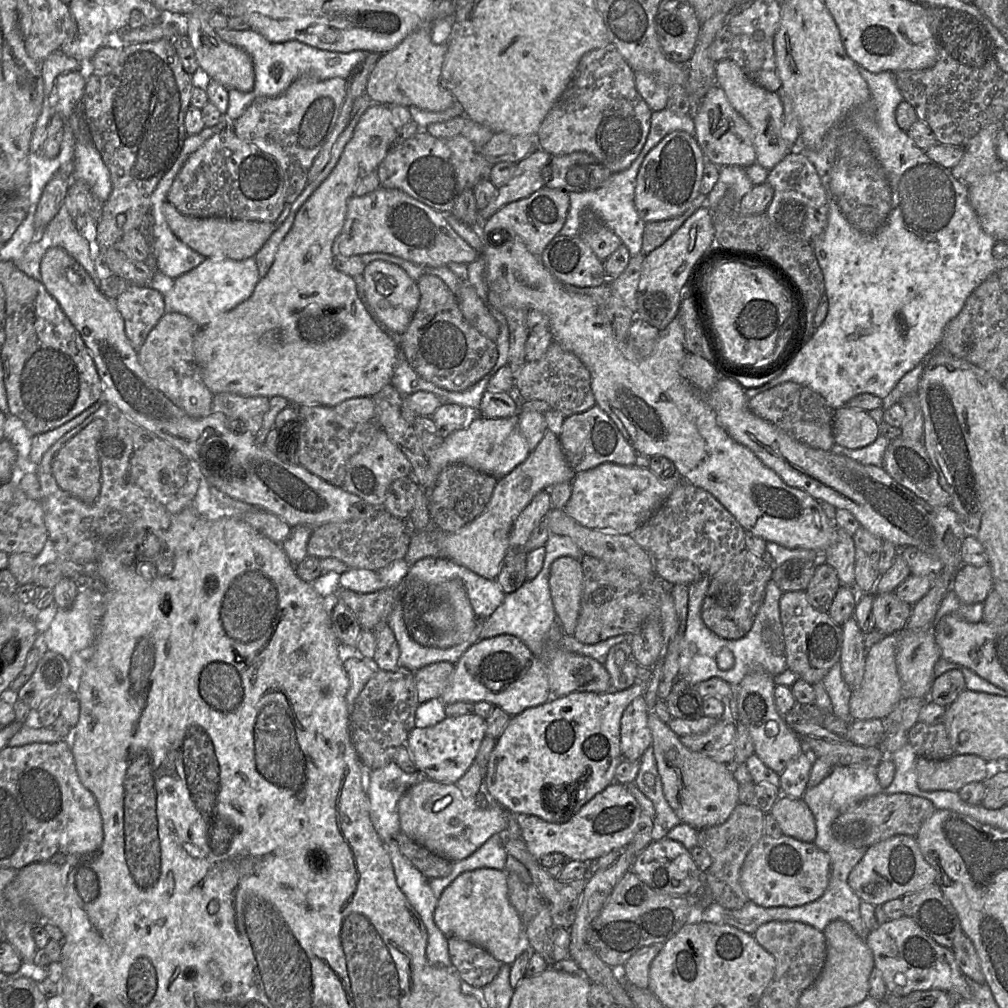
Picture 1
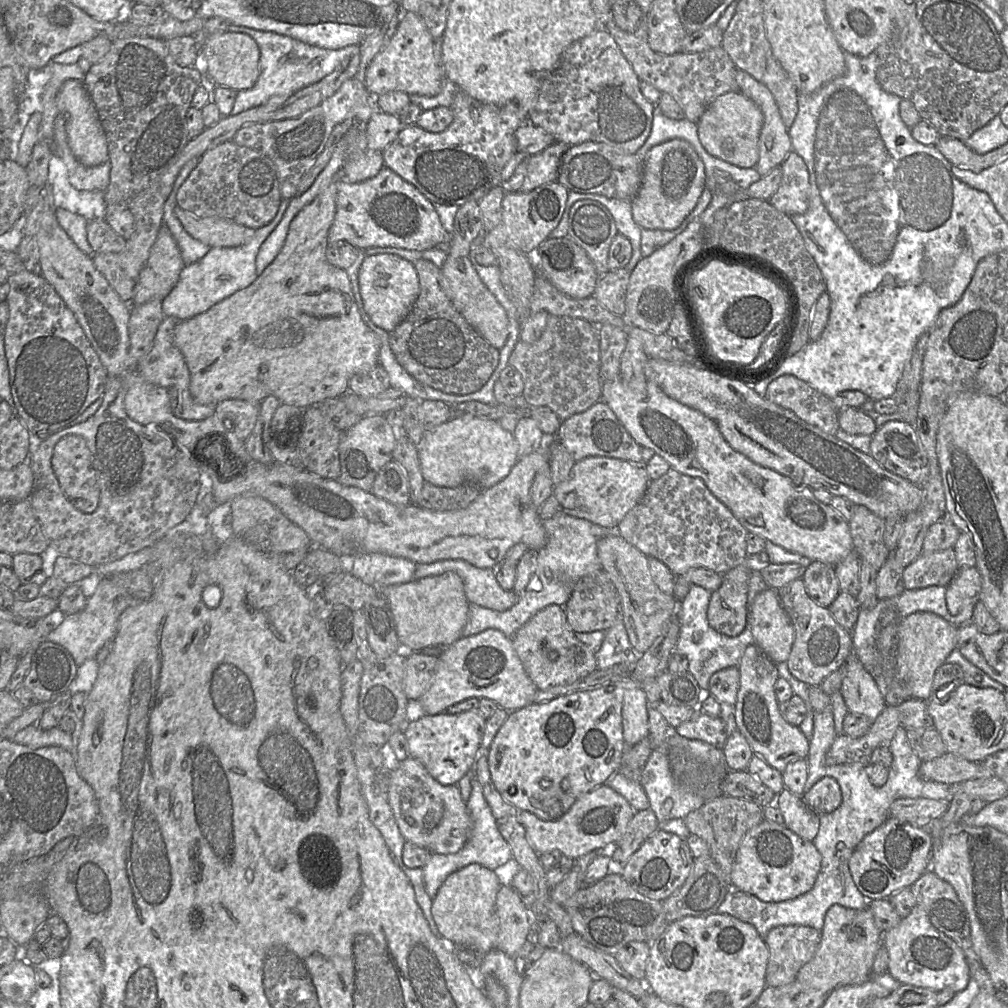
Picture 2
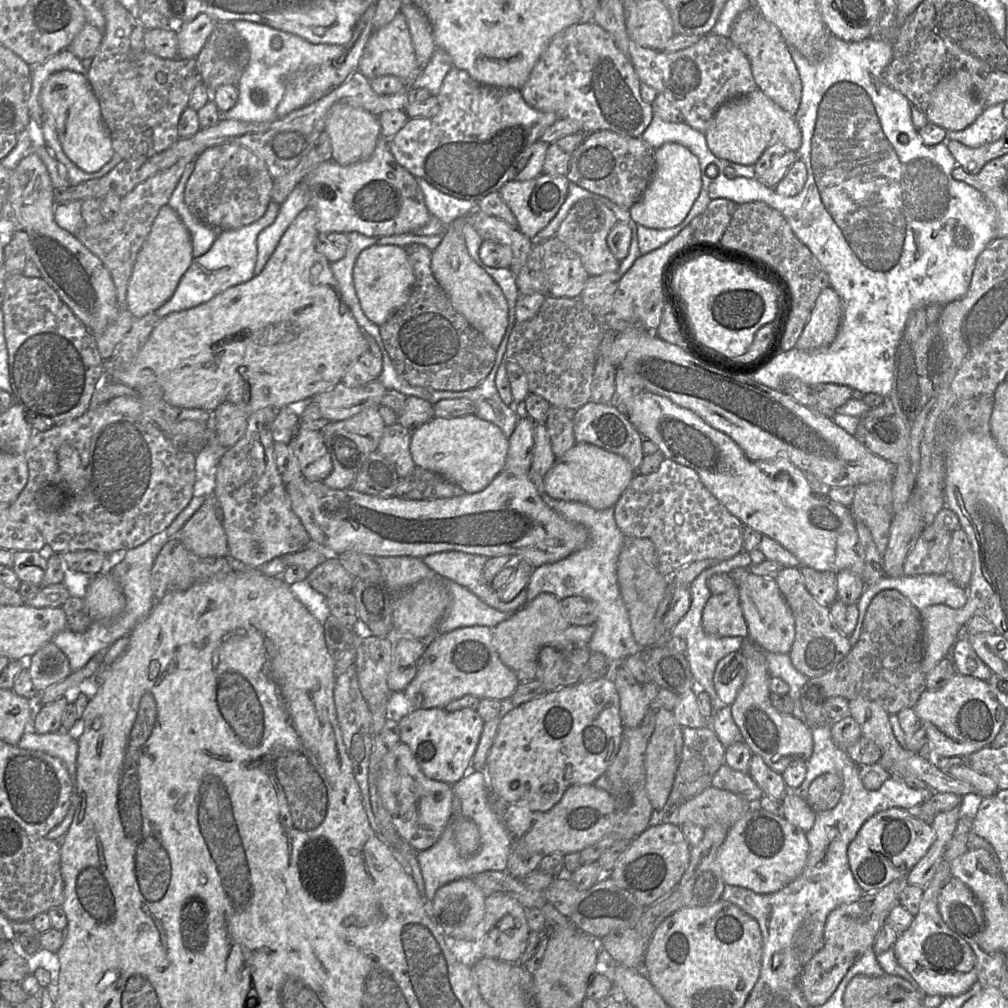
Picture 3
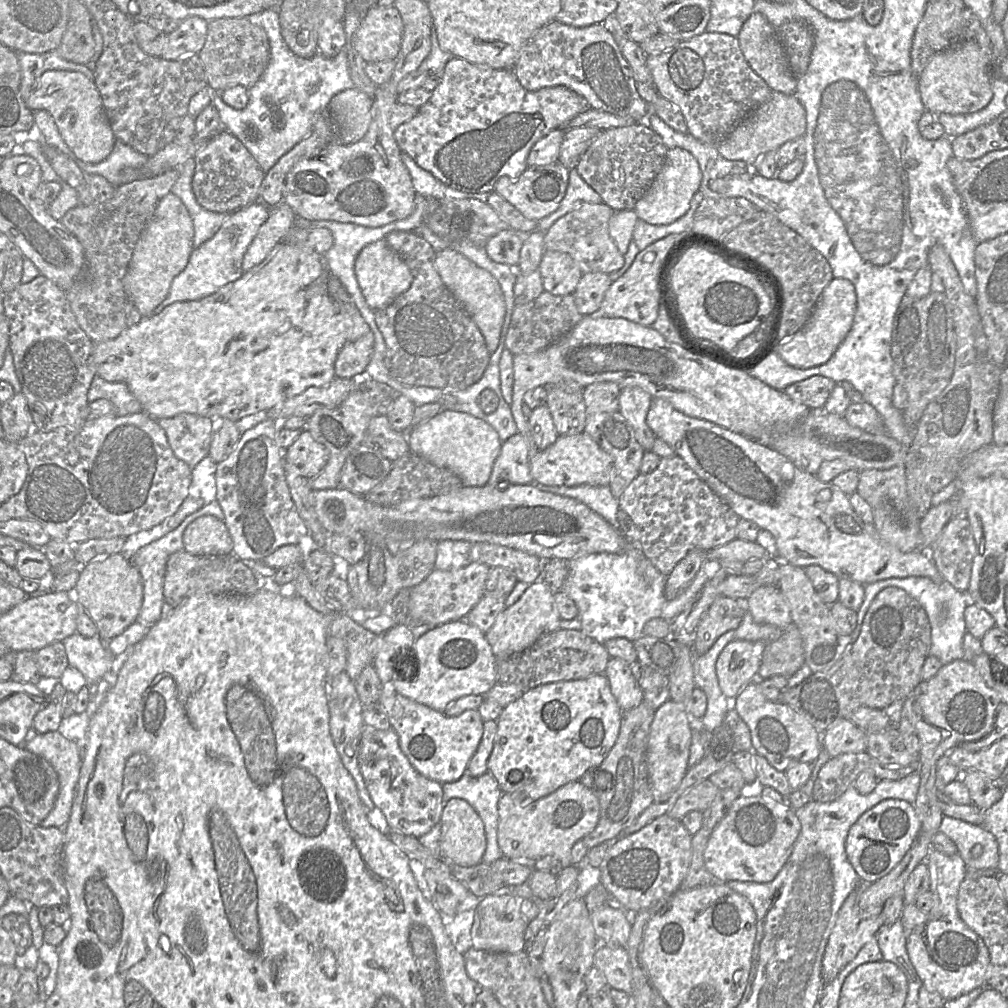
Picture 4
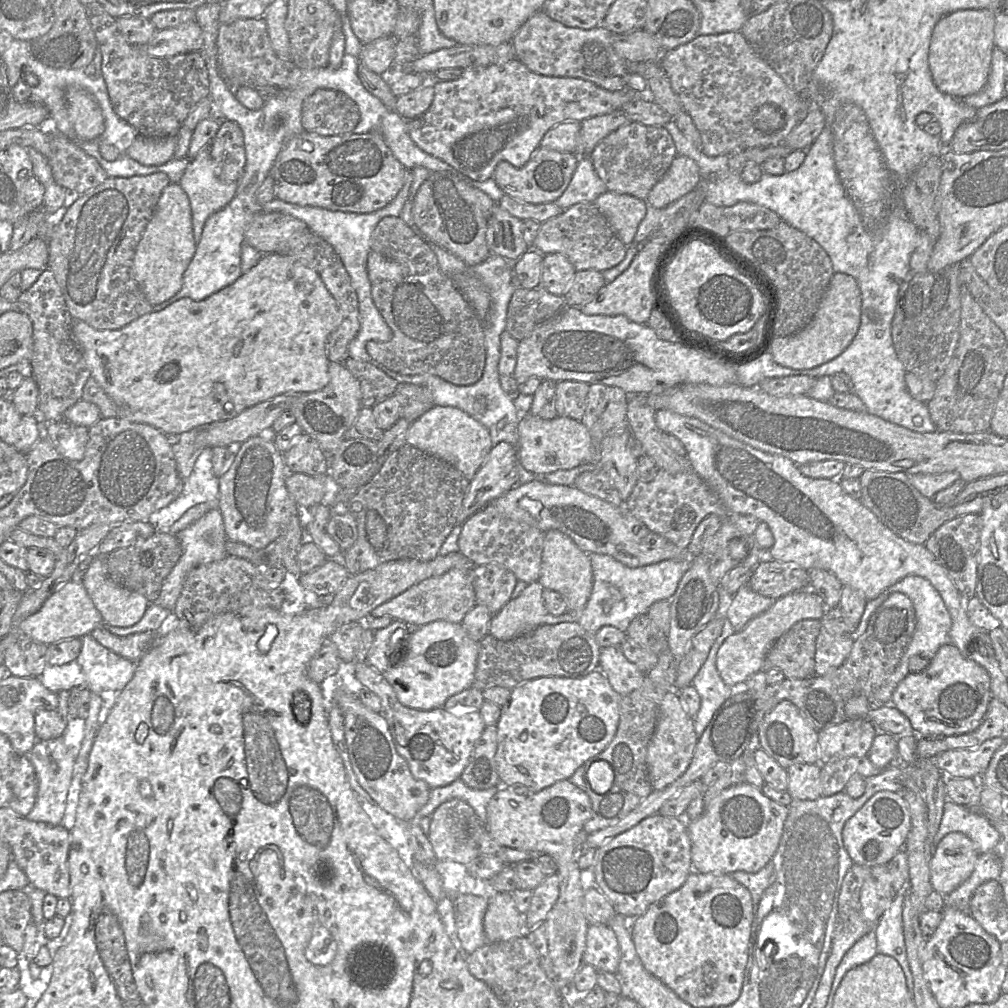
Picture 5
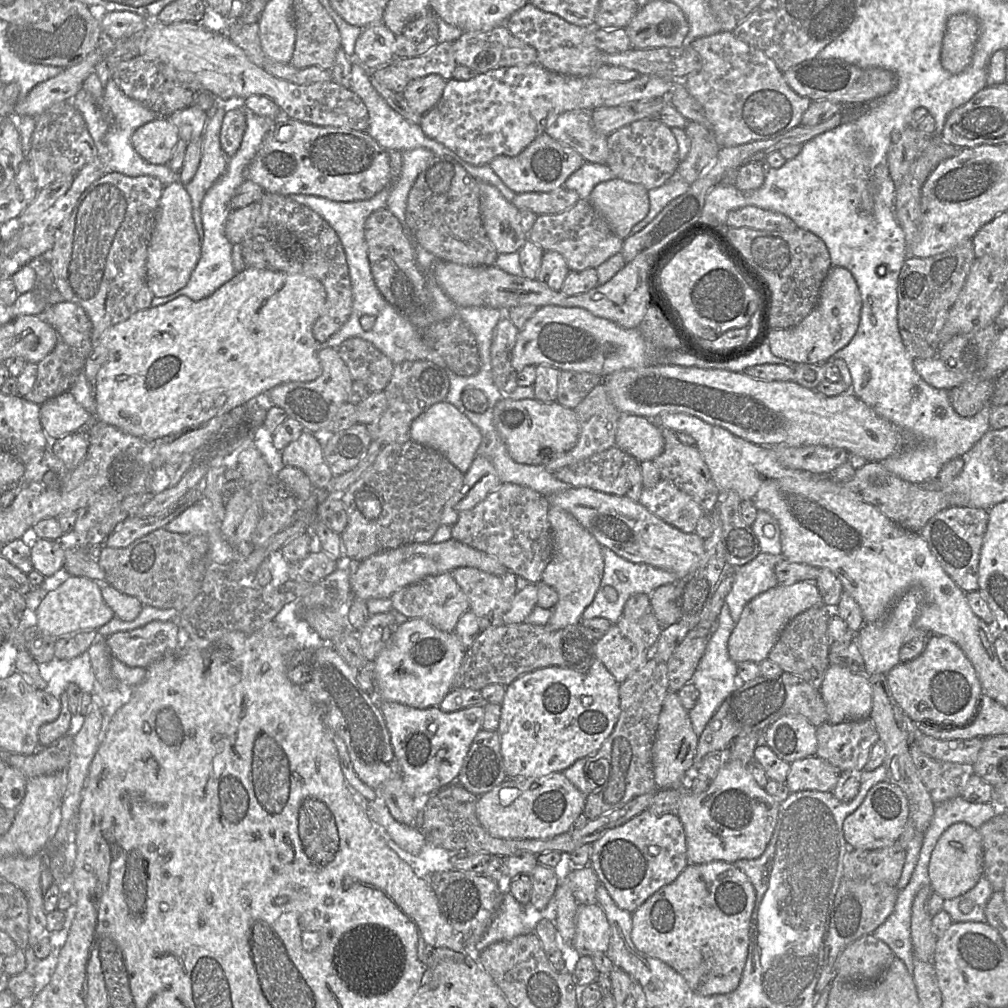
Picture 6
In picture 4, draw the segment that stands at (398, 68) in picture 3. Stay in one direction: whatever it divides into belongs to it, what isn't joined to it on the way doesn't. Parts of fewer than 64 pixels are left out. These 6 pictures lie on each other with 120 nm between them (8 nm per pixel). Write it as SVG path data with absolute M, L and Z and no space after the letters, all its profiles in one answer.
M376 4L362 15L355 48L365 63L396 60L402 34L403 22L397 8Z

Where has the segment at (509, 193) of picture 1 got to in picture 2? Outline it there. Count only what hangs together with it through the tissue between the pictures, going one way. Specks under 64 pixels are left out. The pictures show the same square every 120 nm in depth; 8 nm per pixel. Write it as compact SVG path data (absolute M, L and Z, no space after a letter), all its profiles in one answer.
M554 142L543 151L532 155L519 192L528 193L544 184L556 181L561 158L569 147L564 143Z

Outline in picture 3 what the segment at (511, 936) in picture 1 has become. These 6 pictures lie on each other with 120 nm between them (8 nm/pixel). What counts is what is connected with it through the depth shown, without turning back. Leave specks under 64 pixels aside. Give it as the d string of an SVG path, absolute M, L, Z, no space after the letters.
M471 878L440 887L432 901L434 920L444 936L472 939L485 913L485 895Z

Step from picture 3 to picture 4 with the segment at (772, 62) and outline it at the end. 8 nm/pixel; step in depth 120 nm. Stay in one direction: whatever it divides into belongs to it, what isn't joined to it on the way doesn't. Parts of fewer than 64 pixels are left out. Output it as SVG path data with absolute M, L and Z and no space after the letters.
M753 12L743 24L737 36L740 49L751 69L760 76L774 92L794 95L798 79L790 70L786 52L774 28L768 20L758 12Z

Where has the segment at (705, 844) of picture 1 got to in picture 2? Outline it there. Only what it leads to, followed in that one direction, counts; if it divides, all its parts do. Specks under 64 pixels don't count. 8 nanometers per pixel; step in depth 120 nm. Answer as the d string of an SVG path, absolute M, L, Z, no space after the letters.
M721 795L706 801L682 820L691 834L702 838L708 844L710 856L730 882L733 863L742 839L749 830L764 820L764 814L763 808L753 802L729 795Z

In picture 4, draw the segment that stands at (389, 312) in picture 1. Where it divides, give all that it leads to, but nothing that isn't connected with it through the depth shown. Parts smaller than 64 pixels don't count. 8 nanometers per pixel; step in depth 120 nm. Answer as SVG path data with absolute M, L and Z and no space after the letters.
M384 239L370 243L360 251L355 260L354 271L366 303L373 311L391 304L399 295L410 288L413 281L406 263L389 247Z

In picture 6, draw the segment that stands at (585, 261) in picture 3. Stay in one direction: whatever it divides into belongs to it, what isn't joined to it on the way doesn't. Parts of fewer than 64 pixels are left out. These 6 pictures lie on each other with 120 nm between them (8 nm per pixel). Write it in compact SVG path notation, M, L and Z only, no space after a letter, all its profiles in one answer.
M581 199L564 212L537 216L528 233L528 240L540 246L543 251L561 254L570 271L596 269L610 257L621 252L623 247L623 240L611 230L590 202Z

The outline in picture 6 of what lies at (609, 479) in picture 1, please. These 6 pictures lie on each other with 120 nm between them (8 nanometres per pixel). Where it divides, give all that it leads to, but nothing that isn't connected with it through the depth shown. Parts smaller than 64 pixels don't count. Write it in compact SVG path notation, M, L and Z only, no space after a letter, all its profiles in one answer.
M502 398L494 407L494 423L510 457L517 463L528 465L546 464L549 455L542 455L543 450L551 450L555 456L571 450L580 434L580 425L574 410L557 402L543 403L535 398Z

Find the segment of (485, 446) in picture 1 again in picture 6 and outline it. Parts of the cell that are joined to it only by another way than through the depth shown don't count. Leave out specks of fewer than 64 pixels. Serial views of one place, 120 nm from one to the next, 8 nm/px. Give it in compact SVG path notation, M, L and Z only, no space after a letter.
M439 402L432 405L412 422L410 440L438 451L461 473L465 474L477 456L482 434L455 406Z

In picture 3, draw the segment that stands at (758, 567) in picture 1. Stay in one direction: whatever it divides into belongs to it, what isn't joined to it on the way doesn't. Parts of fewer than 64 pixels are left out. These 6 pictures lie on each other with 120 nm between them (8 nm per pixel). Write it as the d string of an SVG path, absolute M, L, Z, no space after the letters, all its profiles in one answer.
M737 585L725 593L711 595L702 613L702 627L714 637L748 637Z

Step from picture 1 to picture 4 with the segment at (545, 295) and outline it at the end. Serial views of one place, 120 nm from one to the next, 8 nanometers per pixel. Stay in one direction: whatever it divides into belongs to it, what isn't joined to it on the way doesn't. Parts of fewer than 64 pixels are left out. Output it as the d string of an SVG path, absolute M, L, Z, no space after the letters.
M652 398L646 415L646 423L654 433L655 437L668 444L673 449L675 455L680 457L716 495L725 501L739 518L752 521L759 527L759 529L763 529L771 533L775 539L777 558L779 561L783 561L801 568L805 568L810 565L818 565L824 570L834 574L838 579L849 579L863 586L888 578L927 577L935 582L943 580L933 560L931 559L929 552L924 552L921 550L902 552L896 547L885 542L883 539L881 539L873 524L865 523L857 515L850 504L849 496L843 493L831 482L821 482L814 475L799 470L788 458L776 452L770 446L762 445L757 441L749 439L738 433L734 433L709 421L688 417L674 409L670 403L660 398Z

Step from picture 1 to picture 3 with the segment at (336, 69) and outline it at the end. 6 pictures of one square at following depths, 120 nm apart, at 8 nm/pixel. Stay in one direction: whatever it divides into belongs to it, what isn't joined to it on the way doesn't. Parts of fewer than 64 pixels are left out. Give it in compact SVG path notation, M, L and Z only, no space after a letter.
M245 20L231 21L241 39L248 45L250 60L237 83L239 96L231 109L220 112L220 119L243 122L269 122L302 108L334 88L336 62L343 53L345 45L313 44L304 38L269 26Z

